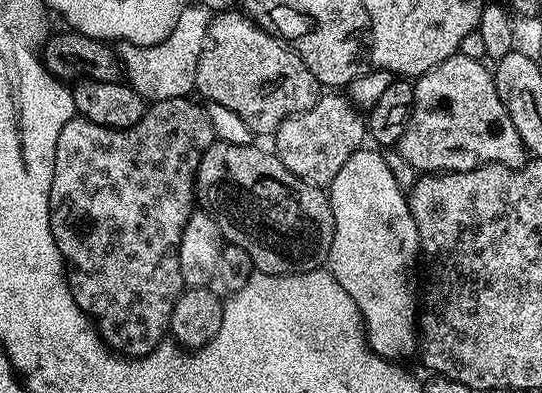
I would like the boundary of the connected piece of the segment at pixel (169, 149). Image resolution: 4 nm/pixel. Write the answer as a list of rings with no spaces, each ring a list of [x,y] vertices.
[[[184,97],[150,102],[145,108],[143,118],[130,127],[104,127],[95,125],[95,121],[74,117],[67,121],[67,125],[63,125],[63,130],[59,132],[59,141],[55,145],[55,169],[49,194],[49,220],[61,260],[65,262],[65,278],[69,281],[69,291],[73,294],[79,309],[83,309],[85,314],[95,321],[106,344],[126,357],[151,353],[163,342],[169,331],[169,318],[175,309],[175,301],[185,287],[179,269],[179,241],[183,237],[183,229],[190,215],[195,210],[195,184],[201,158],[215,141],[208,110],[200,102],[192,103],[191,100],[192,98]]]

